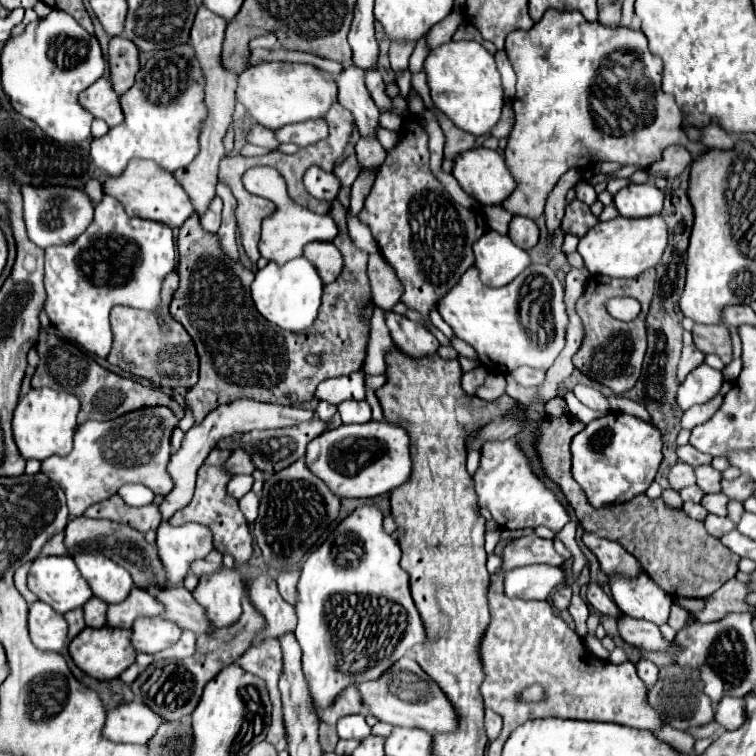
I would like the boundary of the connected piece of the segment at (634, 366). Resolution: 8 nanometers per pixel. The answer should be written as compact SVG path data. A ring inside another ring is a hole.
M650 268L646 274L638 278L608 278L608 276L590 276L580 300L576 302L576 312L582 320L584 326L584 340L580 350L574 354L572 362L574 368L584 372L590 380L600 382L608 386L614 394L622 394L630 390L642 368L644 352L646 352L646 328L644 328L644 318L648 314L652 296L654 296L654 286L656 286L656 270ZM610 296L632 296L642 304L642 312L636 320L632 322L620 322L608 316L606 312L606 300Z

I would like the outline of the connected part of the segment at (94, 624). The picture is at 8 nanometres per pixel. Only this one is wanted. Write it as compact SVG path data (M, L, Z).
M94 596L88 604L84 604L86 626L90 626L90 628L104 628L106 626L106 610L108 610L108 604Z

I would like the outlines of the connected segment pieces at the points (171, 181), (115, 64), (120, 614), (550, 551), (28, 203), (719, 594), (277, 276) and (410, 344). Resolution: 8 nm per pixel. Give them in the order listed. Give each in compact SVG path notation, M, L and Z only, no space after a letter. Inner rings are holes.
M132 160L122 176L108 178L104 182L104 192L120 200L128 212L128 216L138 216L146 220L162 222L170 228L180 228L186 218L194 214L194 206L188 194L182 190L180 182L172 176L172 172L160 168L150 160Z
M122 36L110 40L110 80L116 94L124 94L132 88L136 72L140 70L140 52L132 40Z
M132 588L130 596L124 602L110 604L108 612L108 626L114 628L132 628L134 620L140 616L158 616L164 612L164 606L158 604L148 590Z
M528 534L512 540L504 548L504 568L516 568L526 564L564 564L564 556L554 550L552 540L542 540L536 534Z
M24 186L22 196L24 196L24 220L26 220L28 236L40 248L48 248L54 244L70 244L92 222L94 204L82 190Z
M728 580L720 590L706 598L706 606L694 612L696 622L716 622L718 618L726 616L728 612L746 612L750 610L744 602L746 598L746 584L740 580Z
M298 256L282 266L278 266L276 262L268 262L262 270L258 270L252 282L252 300L258 312L272 324L280 326L282 330L300 332L306 330L316 320L322 302L322 290L324 290L324 282L316 266L308 258Z
M386 312L386 326L390 330L392 344L408 354L410 358L424 358L424 356L434 356L440 348L438 340L434 334L430 334L426 328L422 328L418 322L406 320L400 314Z

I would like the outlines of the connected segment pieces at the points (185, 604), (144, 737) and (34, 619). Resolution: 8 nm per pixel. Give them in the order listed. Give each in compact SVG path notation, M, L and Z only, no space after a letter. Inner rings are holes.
M168 586L156 594L156 598L166 606L164 618L174 620L184 630L192 630L196 636L210 630L210 620L206 610L194 600L192 592L184 586Z
M142 702L122 704L114 710L108 710L104 724L104 736L114 742L130 744L148 744L158 732L164 718L146 708Z
M34 602L28 612L30 638L40 650L60 652L68 646L68 624L62 614L54 612L46 602Z

